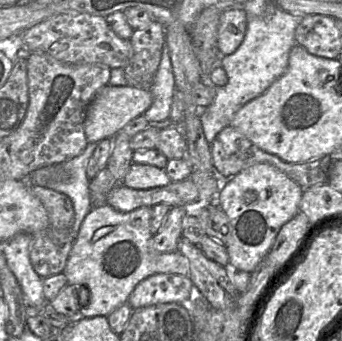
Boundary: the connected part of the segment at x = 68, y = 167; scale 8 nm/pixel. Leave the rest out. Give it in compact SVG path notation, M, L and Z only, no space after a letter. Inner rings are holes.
M88 143L85 150L77 157L33 171L32 179L25 179L29 186L41 186L65 194L74 208L74 222L71 234L77 238L81 224L94 207L89 190L90 179L86 174L88 161L94 154L97 143Z

